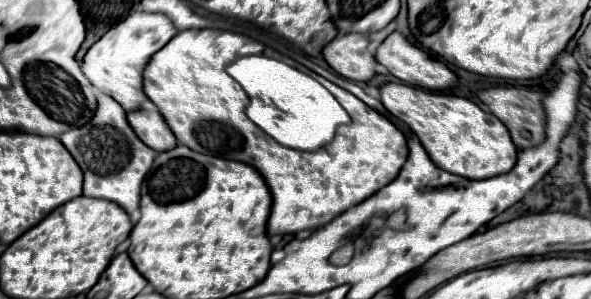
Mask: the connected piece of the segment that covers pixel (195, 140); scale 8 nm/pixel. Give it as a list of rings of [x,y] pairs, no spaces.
[[[178,32],[178,36],[174,36],[166,48],[156,52],[146,66],[144,92],[158,106],[174,136],[182,144],[194,152],[250,164],[262,174],[274,196],[272,214],[268,218],[268,236],[318,230],[348,208],[370,198],[382,186],[390,184],[408,158],[408,146],[402,132],[390,120],[374,112],[354,94],[318,74],[316,80],[330,90],[352,122],[338,128],[334,140],[318,152],[298,152],[278,146],[276,140],[262,134],[258,126],[248,120],[244,112],[248,106],[248,96],[236,88],[236,82],[224,70],[240,56],[262,52],[264,46],[260,42],[234,32]]]

